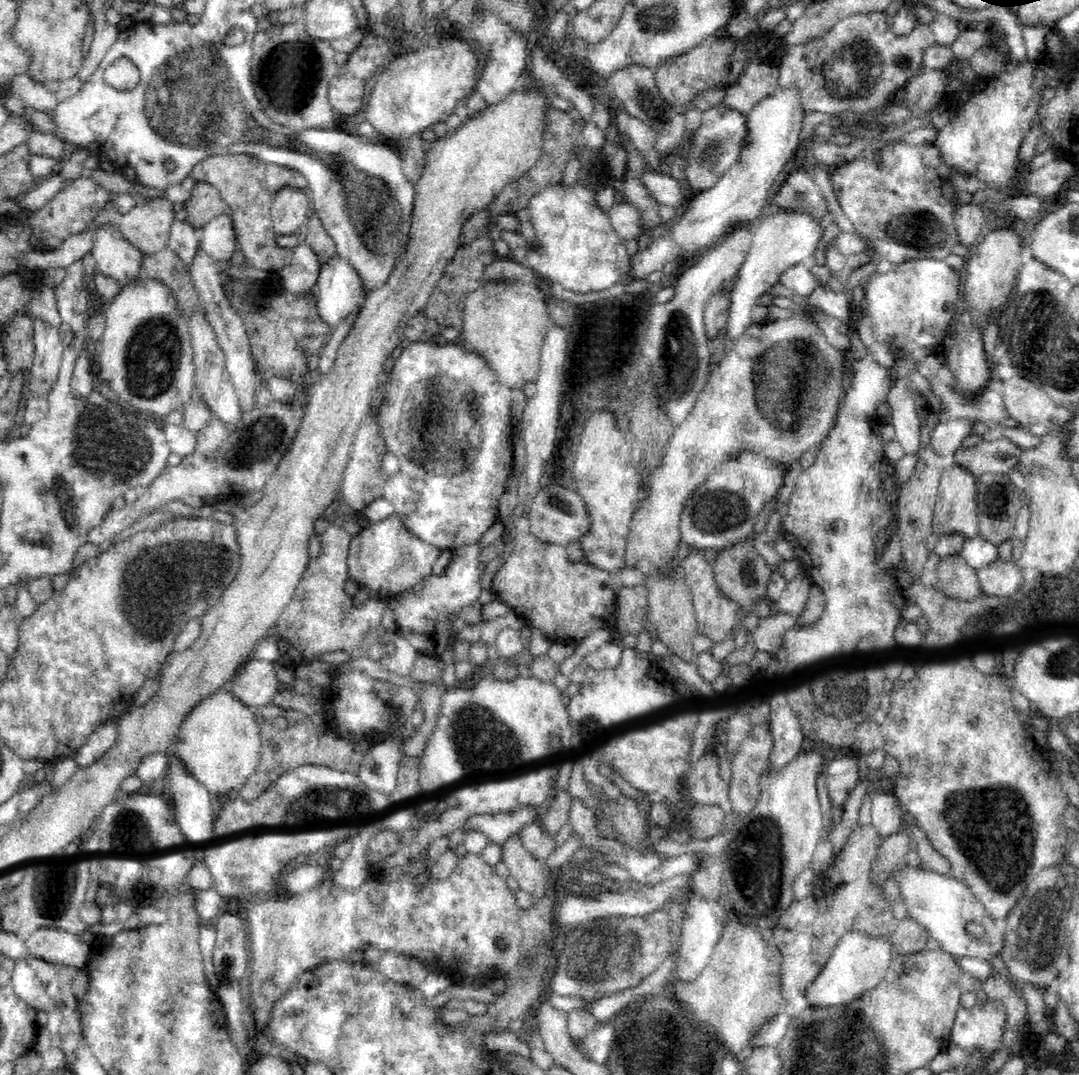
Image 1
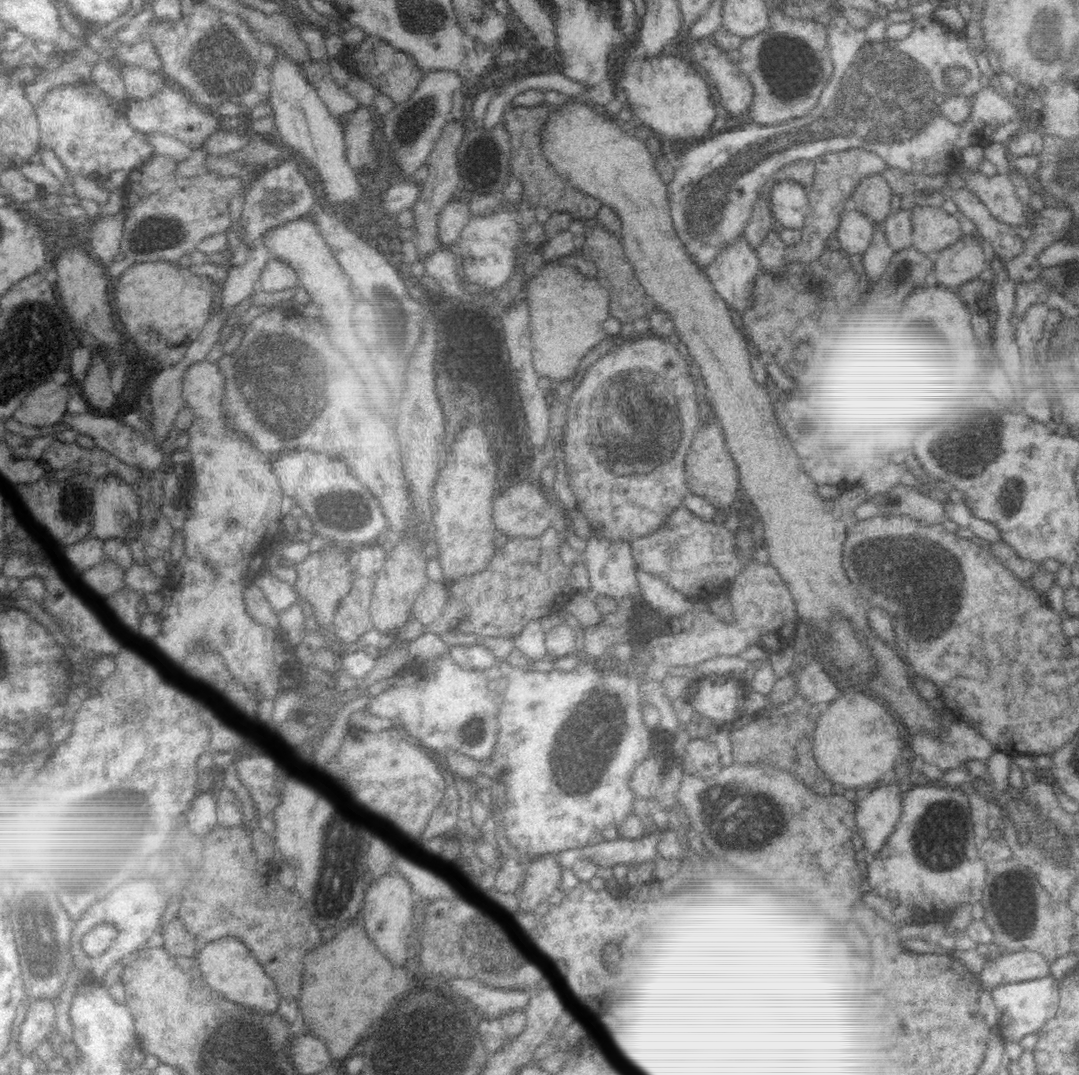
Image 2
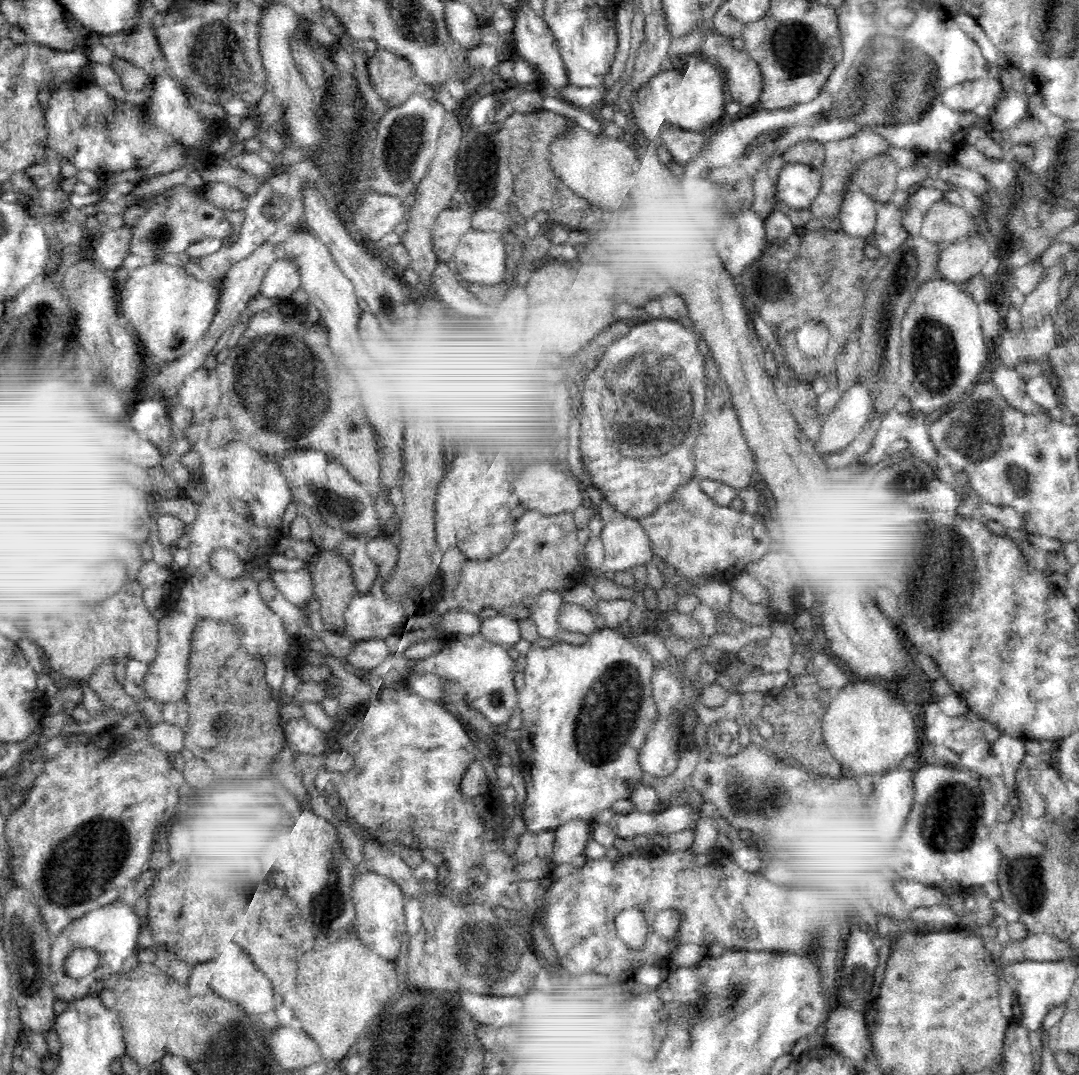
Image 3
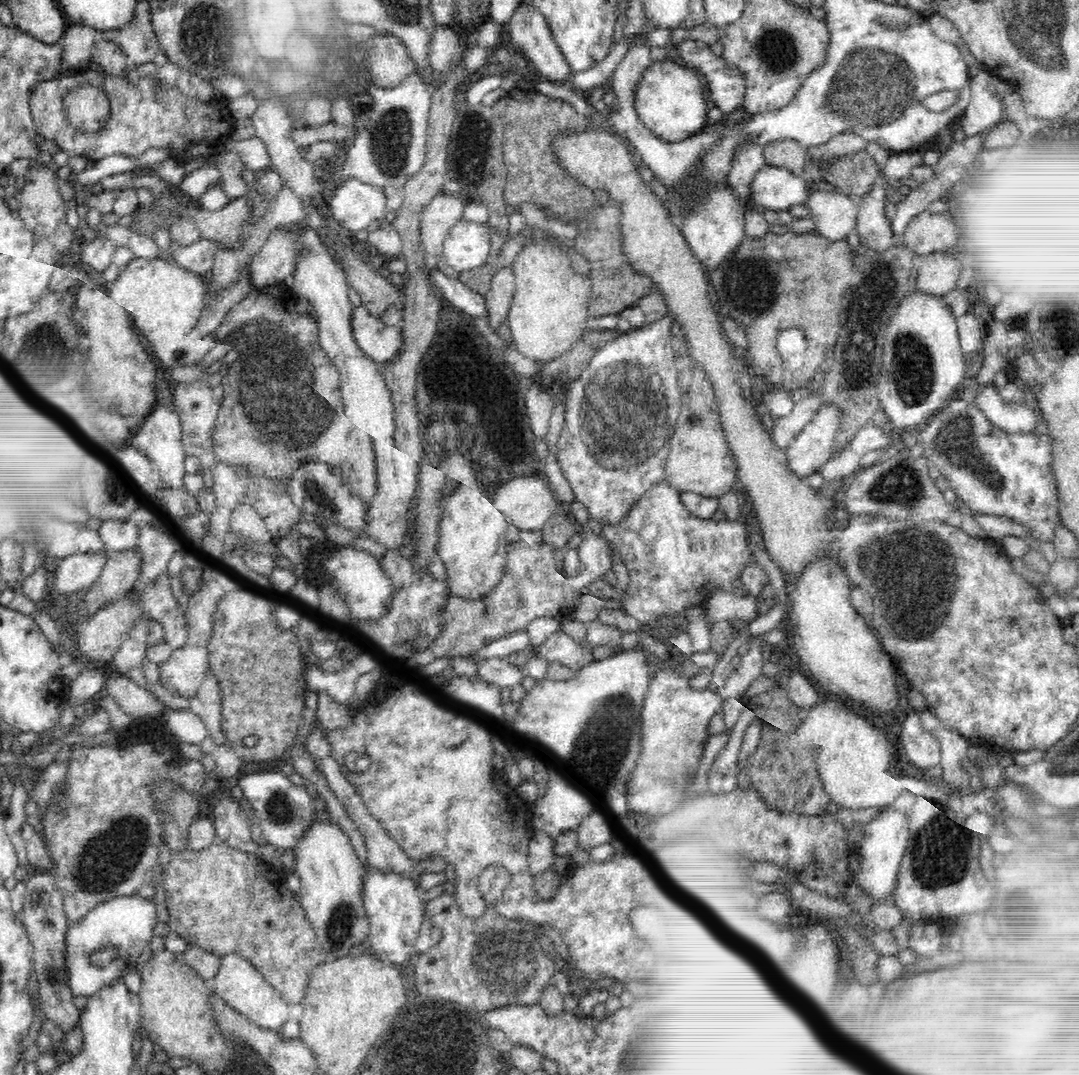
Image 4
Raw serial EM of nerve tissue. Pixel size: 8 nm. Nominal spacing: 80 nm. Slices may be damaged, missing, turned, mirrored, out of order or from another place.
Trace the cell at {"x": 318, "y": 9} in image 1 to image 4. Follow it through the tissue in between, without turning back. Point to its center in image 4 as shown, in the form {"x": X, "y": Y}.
{"x": 724, "y": 2}

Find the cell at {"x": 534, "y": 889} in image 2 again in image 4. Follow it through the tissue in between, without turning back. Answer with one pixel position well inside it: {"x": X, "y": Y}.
{"x": 596, "y": 830}

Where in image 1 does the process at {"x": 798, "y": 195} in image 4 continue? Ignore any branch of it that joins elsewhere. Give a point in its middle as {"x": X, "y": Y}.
{"x": 289, "y": 208}

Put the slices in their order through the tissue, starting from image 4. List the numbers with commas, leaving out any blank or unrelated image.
4, 3, 2, 1

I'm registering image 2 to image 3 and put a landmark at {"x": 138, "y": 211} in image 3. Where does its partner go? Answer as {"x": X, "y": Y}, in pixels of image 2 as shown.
{"x": 136, "y": 209}

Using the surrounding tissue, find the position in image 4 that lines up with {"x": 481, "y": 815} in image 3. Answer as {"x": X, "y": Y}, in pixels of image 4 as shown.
{"x": 500, "y": 817}

